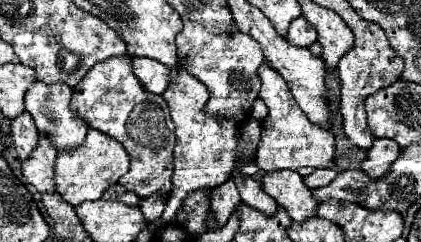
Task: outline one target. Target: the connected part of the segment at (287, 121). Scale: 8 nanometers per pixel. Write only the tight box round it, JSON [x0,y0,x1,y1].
[257,62,335,172]

